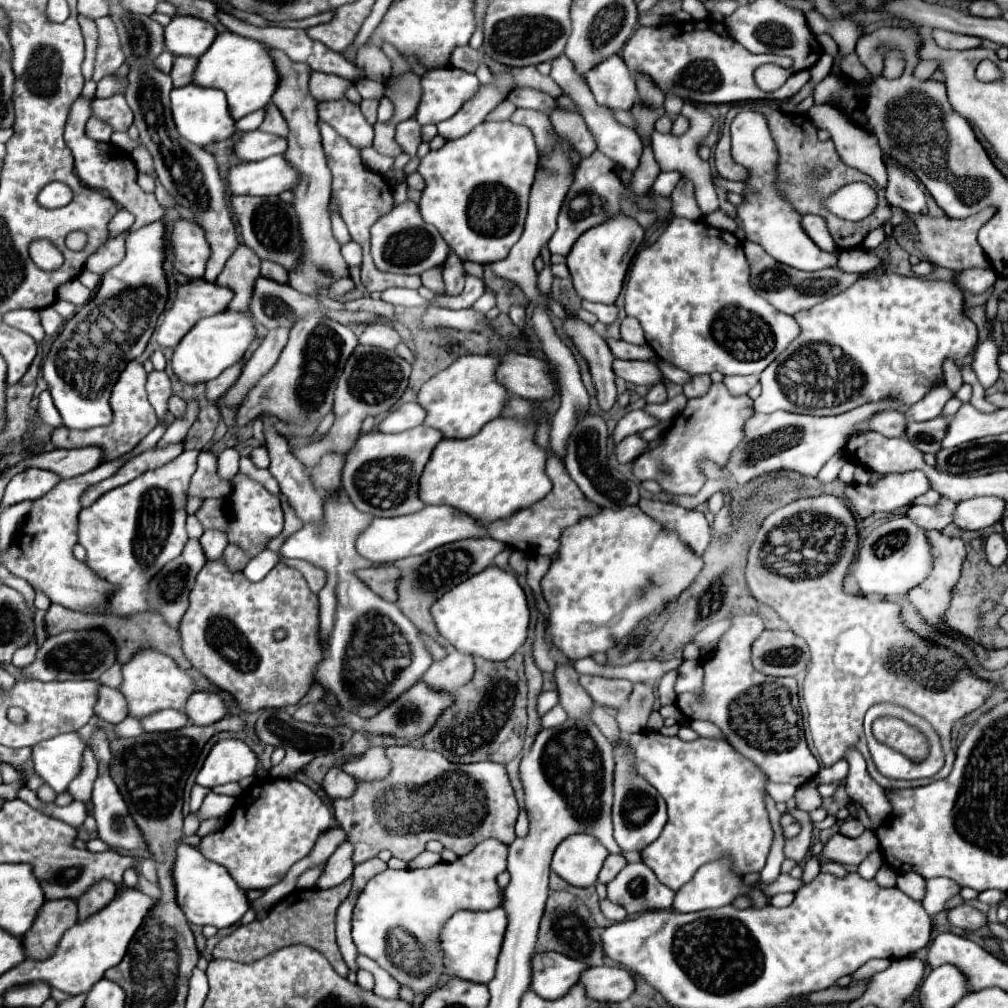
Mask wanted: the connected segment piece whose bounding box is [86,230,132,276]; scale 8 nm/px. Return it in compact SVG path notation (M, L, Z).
M128 230L124 236L116 238L116 240L108 240L104 246L100 246L100 250L96 250L88 262L86 262L86 270L96 272L96 274L104 274L108 268L120 264L124 260L124 244L126 244L126 236L132 230Z

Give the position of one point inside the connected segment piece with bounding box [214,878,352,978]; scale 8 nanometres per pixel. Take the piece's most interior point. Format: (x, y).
(300, 918)

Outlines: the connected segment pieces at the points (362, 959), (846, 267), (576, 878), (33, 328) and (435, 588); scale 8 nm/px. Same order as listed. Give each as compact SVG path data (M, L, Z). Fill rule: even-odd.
M358 956L358 966L362 970L368 970L368 972L374 974L374 980L376 980L374 994L376 996L380 996L380 998L398 998L400 984L392 976L388 976L388 972L384 972L376 962L372 962L366 956Z
M852 248L852 250L842 250L838 258L838 268L844 272L858 272L858 274L868 274L876 270L882 264L882 260L868 250L862 248Z
M572 834L556 848L552 870L572 886L592 886L608 854L592 834Z
M16 310L16 312L10 312L4 316L4 322L30 334L36 342L40 342L44 338L44 330L40 326L40 316L38 312L34 310Z
M488 536L486 538L468 538L468 540L444 544L428 554L422 554L422 556L402 558L400 562L394 562L392 566L396 566L400 570L400 584L396 586L396 590L398 590L396 606L418 626L420 632L432 634L432 638L436 638L436 642L440 642L440 646L444 646L446 650L452 650L448 640L440 638L436 624L434 624L434 618L430 614L430 606L432 606L432 602L436 602L436 598L446 594L448 590L452 590L452 586L468 580L470 576L474 576L480 570L484 570L486 566L490 566L494 556L502 548L504 548L502 542L488 538Z

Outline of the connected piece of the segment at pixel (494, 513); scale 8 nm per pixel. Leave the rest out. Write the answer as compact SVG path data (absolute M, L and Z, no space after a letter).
M500 416L472 438L444 438L434 448L420 478L420 498L426 504L456 506L488 524L536 504L552 490L546 476L546 458L546 450L534 442L532 422Z

